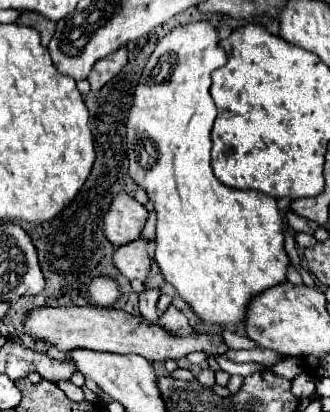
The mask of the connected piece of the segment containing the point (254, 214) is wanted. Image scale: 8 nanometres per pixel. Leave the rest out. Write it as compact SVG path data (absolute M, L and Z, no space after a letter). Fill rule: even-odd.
M193 22L173 28L149 56L141 78L133 92L133 104L125 122L125 146L129 158L129 176L139 184L155 206L155 262L163 278L175 292L211 326L237 324L245 320L245 306L253 294L277 286L287 280L289 258L283 248L283 222L275 198L257 190L237 190L223 186L209 164L211 126L215 122L215 102L209 94L211 72L227 62L219 50L215 26L209 22Z

